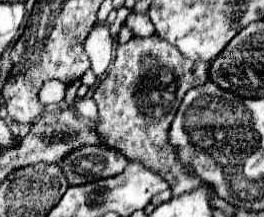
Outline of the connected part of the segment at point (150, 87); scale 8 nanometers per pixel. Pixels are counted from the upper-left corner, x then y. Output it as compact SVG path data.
M159 35L149 39L133 37L125 45L117 45L111 69L93 91L101 117L101 123L95 129L107 137L107 145L115 149L123 145L121 153L161 175L171 185L173 195L193 191L197 187L197 175L183 173L183 163L175 159L175 147L167 141L167 129L183 95L189 89L207 83L207 69L207 63L185 59L175 45L163 41Z

